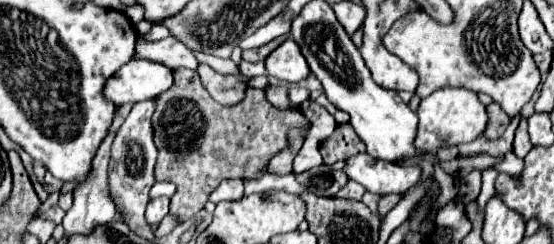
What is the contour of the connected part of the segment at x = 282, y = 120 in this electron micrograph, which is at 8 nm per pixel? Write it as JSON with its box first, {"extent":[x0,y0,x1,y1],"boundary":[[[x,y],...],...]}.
{"extent":[152,69,310,221],"boundary":[[[174,69],[174,85],[156,99],[152,125],[154,125],[154,143],[158,149],[156,179],[170,181],[176,185],[176,193],[170,201],[170,213],[176,215],[180,221],[186,221],[204,209],[210,193],[220,185],[220,181],[260,179],[268,161],[286,147],[286,131],[290,127],[308,129],[310,121],[298,111],[280,111],[272,107],[264,95],[264,89],[254,87],[248,89],[248,95],[244,97],[244,101],[240,101],[240,105],[224,107],[208,95],[196,71]]]}

